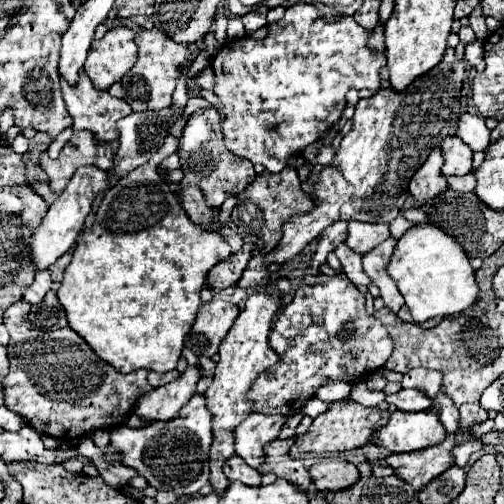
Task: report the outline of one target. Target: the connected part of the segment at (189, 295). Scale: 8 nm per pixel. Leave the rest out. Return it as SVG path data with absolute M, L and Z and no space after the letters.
M168 136L164 146L148 164L130 172L120 184L106 192L96 212L92 232L84 228L82 234L78 234L72 262L66 266L58 288L58 300L66 310L68 326L80 334L106 364L114 366L122 374L130 374L140 368L162 374L176 368L184 348L184 338L194 324L200 306L200 290L206 274L212 266L232 254L230 246L218 232L210 234L186 216L172 188L156 172L158 164L166 156L174 154L176 148L178 140Z

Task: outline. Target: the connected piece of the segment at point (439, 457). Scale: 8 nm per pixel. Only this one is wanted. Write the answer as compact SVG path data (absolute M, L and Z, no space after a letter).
M448 434L446 442L438 446L430 446L430 450L416 450L414 454L390 454L386 456L386 464L394 468L394 474L408 482L414 492L420 492L428 482L446 472L452 462L452 446L454 436Z

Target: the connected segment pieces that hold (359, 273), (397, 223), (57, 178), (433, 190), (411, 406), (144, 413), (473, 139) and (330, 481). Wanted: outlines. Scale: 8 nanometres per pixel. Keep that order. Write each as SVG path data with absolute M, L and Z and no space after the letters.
M344 242L338 246L336 256L340 258L342 270L346 272L346 276L348 276L352 282L370 282L370 278L368 278L368 276L364 274L364 270L362 270L360 256L358 256L358 254L352 254L352 250L346 250Z
M398 216L398 218L396 218L394 222L390 222L388 226L390 226L390 236L392 236L392 238L400 238L406 230L410 230L410 228L414 226L414 222L406 220L404 216Z
M86 130L74 132L56 160L42 152L40 166L42 170L46 170L52 192L60 194L80 166L96 166L100 170L110 170L112 146L94 142L94 136L86 134Z
M434 148L428 160L420 166L420 170L410 180L408 192L416 202L434 200L438 194L442 194L448 188L446 178L442 178L440 174L440 168L442 168L442 152L440 148Z
M402 388L398 394L386 396L386 402L394 404L398 410L404 410L404 412L420 412L420 410L428 410L432 400L420 390Z
M188 366L186 372L180 374L180 378L176 378L174 382L144 394L144 398L138 398L132 406L132 412L146 420L170 420L178 416L180 406L186 404L196 392L198 378L198 368Z
M460 114L456 124L456 136L462 138L472 150L486 150L490 146L490 130L486 128L486 122L482 116L476 114Z
M338 458L320 460L318 464L310 468L310 476L312 476L316 490L322 494L346 490L352 484L356 484L356 480L360 478L358 468L354 464L346 460L338 460Z

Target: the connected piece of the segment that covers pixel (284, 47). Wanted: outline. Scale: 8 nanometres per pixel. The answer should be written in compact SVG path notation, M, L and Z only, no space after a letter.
M294 4L286 10L284 18L270 24L270 34L264 40L244 36L238 40L228 40L212 58L214 68L214 94L220 98L222 112L226 114L222 122L226 148L250 160L252 164L262 164L270 172L280 172L290 156L298 156L306 146L318 142L322 134L332 128L346 108L346 92L350 88L380 88L380 68L386 64L384 52L374 54L368 50L368 32L354 22L352 16L342 16L336 22L324 22L314 4Z

